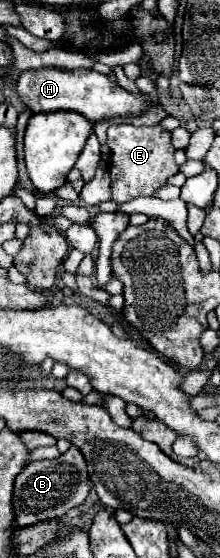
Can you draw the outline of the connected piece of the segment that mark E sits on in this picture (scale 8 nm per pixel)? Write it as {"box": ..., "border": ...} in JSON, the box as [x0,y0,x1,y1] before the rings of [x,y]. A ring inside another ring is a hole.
{"box":[108,124,178,200],"border":[[[118,124],[108,128],[110,146],[110,178],[112,178],[112,200],[132,200],[138,196],[154,196],[154,192],[166,184],[170,176],[178,172],[174,162],[172,132],[162,126],[132,126]]]}

